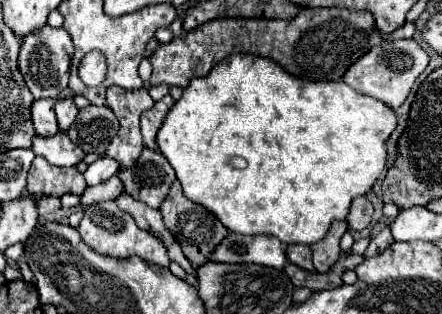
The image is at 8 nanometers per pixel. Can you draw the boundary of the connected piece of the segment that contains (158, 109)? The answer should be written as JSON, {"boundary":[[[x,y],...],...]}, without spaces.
{"boundary":[[[162,98],[150,110],[146,110],[140,116],[140,128],[142,128],[142,136],[144,136],[146,148],[158,150],[158,146],[156,146],[156,134],[160,130],[160,124],[162,124],[164,116],[172,108],[172,104],[174,104],[174,98]]]}

